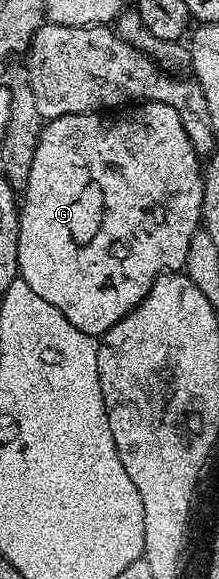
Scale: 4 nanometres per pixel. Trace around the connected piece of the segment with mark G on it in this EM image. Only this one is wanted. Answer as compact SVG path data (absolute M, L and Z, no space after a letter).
M144 101L132 104L130 107L120 108L104 115L98 113L82 113L81 115L61 115L57 119L47 121L40 128L37 151L33 151L33 167L25 174L27 190L21 193L21 208L19 211L19 242L17 243L17 259L19 260L19 277L33 287L45 303L53 303L77 331L88 333L99 339L113 327L129 311L133 311L153 287L155 280L162 273L170 273L186 266L189 255L189 245L195 233L200 232L203 216L201 203L203 202L203 170L201 158L195 152L193 143L189 143L189 135L185 135L185 127L181 123L181 115L173 111L165 103Z

